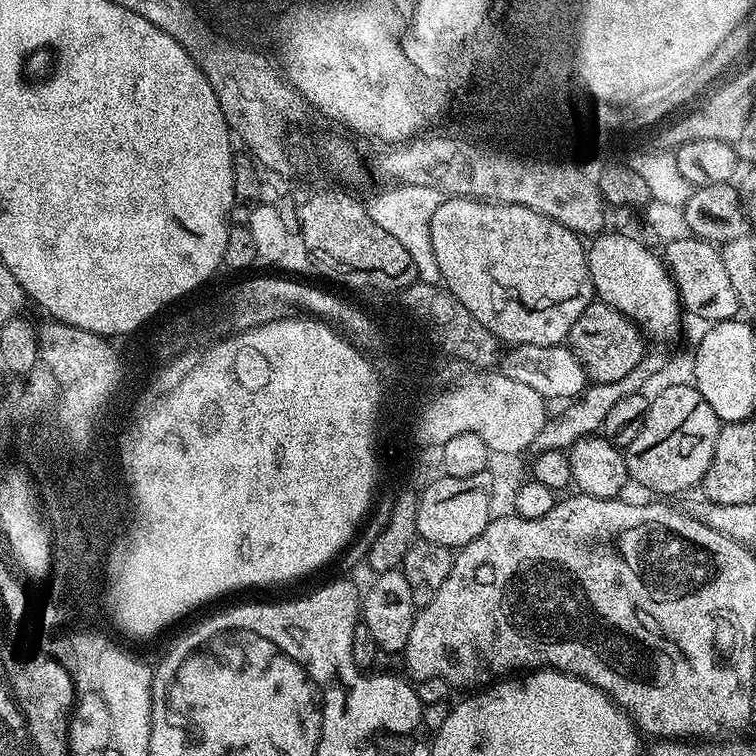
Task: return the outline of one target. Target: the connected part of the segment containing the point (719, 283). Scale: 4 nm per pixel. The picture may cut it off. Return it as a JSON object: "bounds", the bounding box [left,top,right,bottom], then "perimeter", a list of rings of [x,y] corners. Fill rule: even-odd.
{"bounds":[662,238,742,325],"perimeter":[[[687,238],[665,243],[662,249],[662,259],[668,266],[668,273],[672,275],[687,315],[689,312],[700,320],[708,320],[709,325],[717,324],[719,320],[735,320],[741,315],[742,309],[732,289],[730,274],[726,274],[719,247],[709,246],[704,240]]]}

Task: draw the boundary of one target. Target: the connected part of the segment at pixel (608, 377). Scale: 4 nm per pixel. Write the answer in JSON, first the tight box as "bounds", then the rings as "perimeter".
{"bounds":[567,302,646,384],"perimeter":[[[603,302],[590,303],[582,314],[578,314],[578,322],[574,322],[567,343],[572,353],[580,359],[580,365],[592,384],[618,382],[618,378],[626,378],[626,374],[630,374],[630,370],[634,370],[634,366],[638,366],[646,355],[644,333],[629,316],[623,316]]]}

